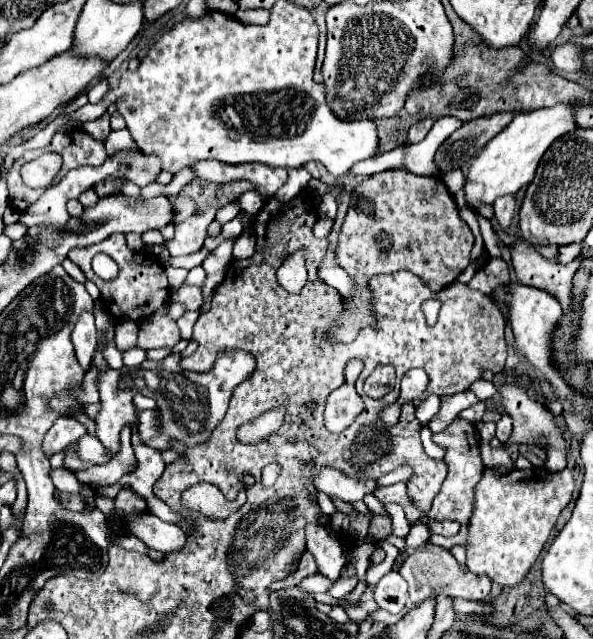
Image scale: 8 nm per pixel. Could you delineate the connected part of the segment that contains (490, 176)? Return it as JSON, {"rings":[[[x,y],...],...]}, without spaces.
{"rings":[[[557,104],[553,108],[539,108],[531,112],[519,112],[513,122],[503,128],[493,140],[487,142],[487,146],[471,160],[469,172],[465,176],[465,202],[467,206],[477,212],[483,204],[493,206],[493,202],[501,196],[515,194],[523,186],[529,186],[535,168],[545,154],[545,150],[563,134],[573,132],[577,128],[575,124],[575,104]]]}

